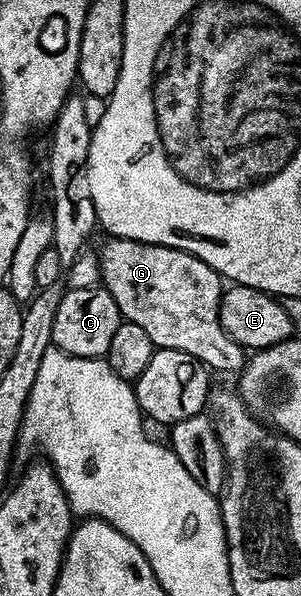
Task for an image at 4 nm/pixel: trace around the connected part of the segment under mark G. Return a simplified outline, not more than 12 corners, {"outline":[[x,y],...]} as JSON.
{"outline":[[117,238],[100,284],[155,349],[215,373],[248,352],[220,326],[224,280],[172,246]]}

